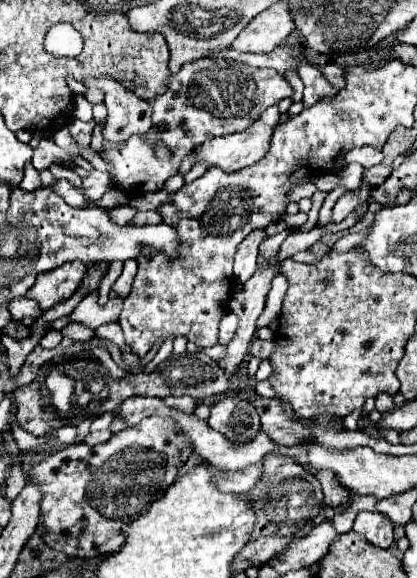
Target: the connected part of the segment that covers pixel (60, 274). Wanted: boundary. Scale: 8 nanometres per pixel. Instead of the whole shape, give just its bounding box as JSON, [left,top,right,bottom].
[26,262,86,312]

